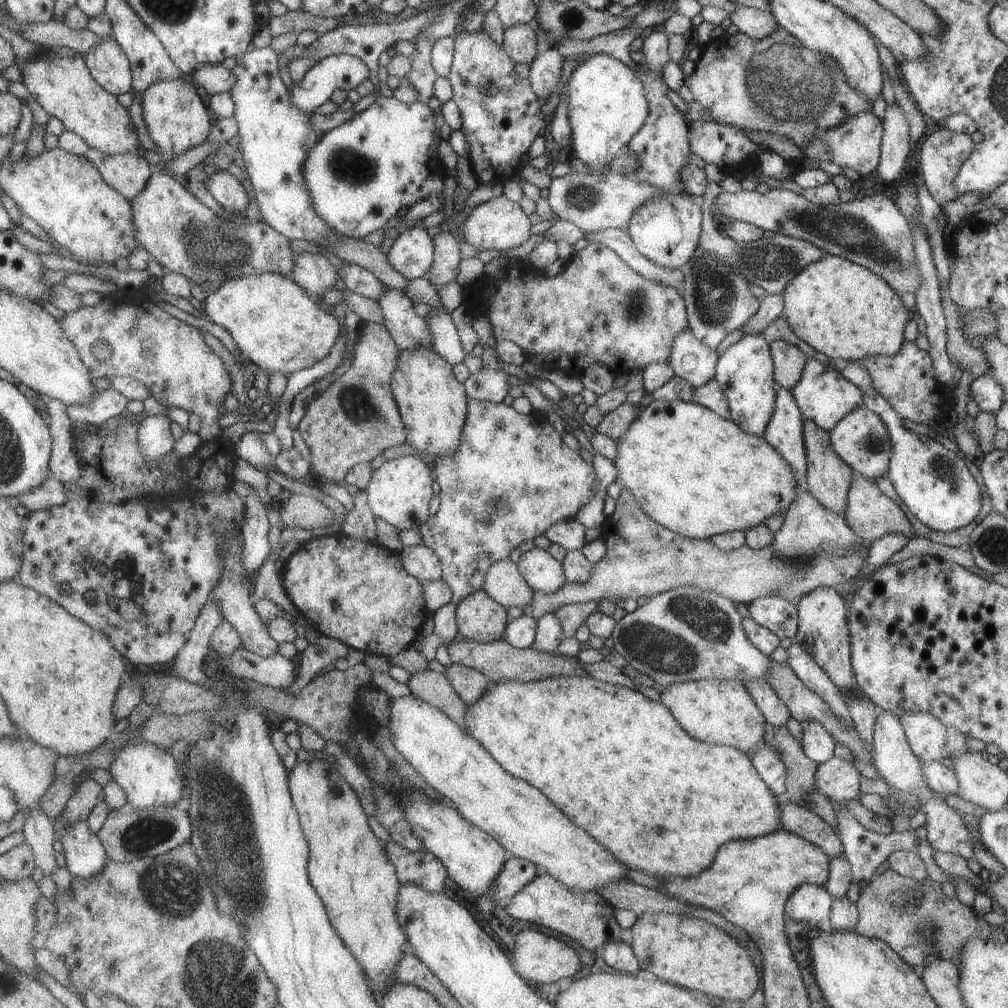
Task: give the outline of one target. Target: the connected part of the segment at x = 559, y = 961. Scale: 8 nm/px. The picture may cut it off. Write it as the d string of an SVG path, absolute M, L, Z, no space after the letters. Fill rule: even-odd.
M524 930L521 934L515 936L515 946L512 951L512 962L515 970L525 978L528 982L534 982L537 986L547 984L549 982L557 982L561 978L576 978L583 970L581 964L581 956L571 947L571 944L555 938L555 936L547 936L537 930Z

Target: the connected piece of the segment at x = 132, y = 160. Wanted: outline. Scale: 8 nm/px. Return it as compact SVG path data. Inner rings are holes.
M90 146L86 156L102 172L107 184L130 201L147 188L153 176L152 166L137 151L111 155Z

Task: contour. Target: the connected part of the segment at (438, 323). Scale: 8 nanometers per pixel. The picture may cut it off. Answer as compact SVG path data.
M431 306L431 310L433 310L433 314L425 316L425 320L427 320L429 330L433 334L435 350L454 367L464 363L468 352L463 346L452 312L445 310L444 307L437 308L434 306Z

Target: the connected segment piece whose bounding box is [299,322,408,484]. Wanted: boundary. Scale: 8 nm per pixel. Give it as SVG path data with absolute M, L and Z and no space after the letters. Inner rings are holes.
M364 323L350 367L346 371L342 371L327 392L321 396L316 396L315 400L309 404L307 414L301 421L299 428L304 442L311 450L313 471L321 478L343 484L347 474L357 464L371 463L383 453L383 450L408 442L406 422L403 420L398 400L395 400L395 395L391 392L392 388L390 387L391 380L394 380L394 373L399 366L401 352L401 348L385 324Z

